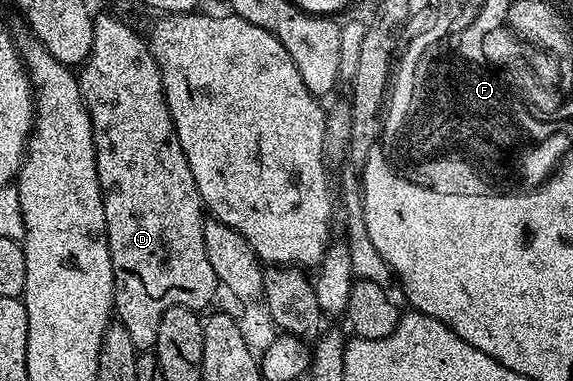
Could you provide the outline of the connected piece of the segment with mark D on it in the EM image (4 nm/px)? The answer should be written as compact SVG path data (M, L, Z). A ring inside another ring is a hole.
M94 16L94 37L92 50L85 64L81 65L77 73L78 85L82 97L86 100L86 109L92 122L94 131L94 157L98 167L98 181L102 187L102 201L104 202L104 218L106 219L106 233L108 234L108 250L112 258L112 274L114 275L114 310L117 323L128 330L132 342L140 350L153 349L156 342L156 330L160 330L160 318L164 318L164 310L172 310L172 306L184 306L195 310L209 309L210 299L214 291L219 291L220 285L212 266L208 263L208 254L204 250L204 205L196 178L192 178L192 170L188 166L188 158L184 158L184 150L178 141L174 123L170 117L170 108L166 105L166 95L162 89L162 75L160 66L152 54L147 37L142 36L130 24L125 24L118 16Z

